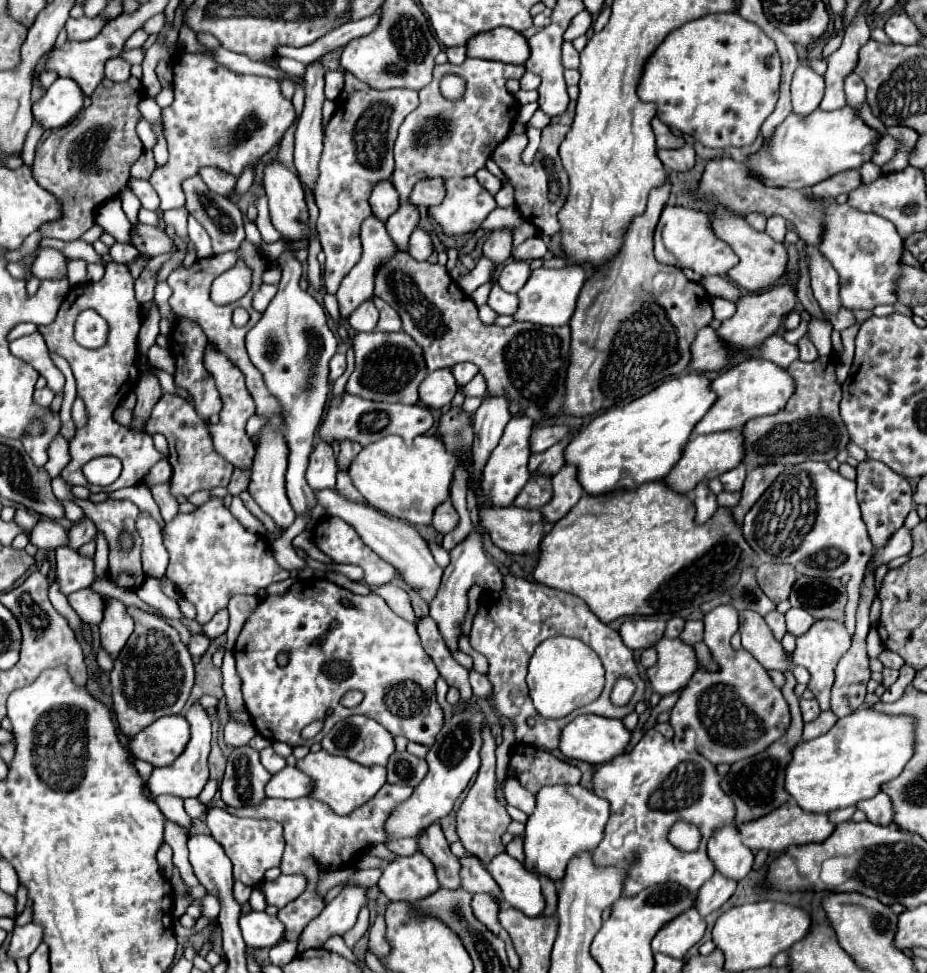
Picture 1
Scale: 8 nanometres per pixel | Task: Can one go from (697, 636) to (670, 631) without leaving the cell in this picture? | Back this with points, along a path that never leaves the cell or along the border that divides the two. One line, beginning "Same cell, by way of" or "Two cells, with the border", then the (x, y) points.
Two cells, with the border (679, 637), (679, 634), (681, 634), (681, 632), (683, 631), (686, 620)

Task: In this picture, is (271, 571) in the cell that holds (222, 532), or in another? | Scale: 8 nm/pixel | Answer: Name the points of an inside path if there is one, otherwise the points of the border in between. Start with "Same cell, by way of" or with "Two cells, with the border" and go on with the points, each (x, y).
Same cell, by way of (241, 561)

